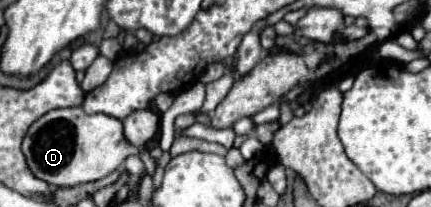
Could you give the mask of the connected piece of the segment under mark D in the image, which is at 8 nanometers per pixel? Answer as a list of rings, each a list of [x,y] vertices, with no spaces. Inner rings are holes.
[[[81,107],[53,109],[39,117],[23,139],[23,155],[29,171],[59,189],[91,183],[107,177],[111,171],[123,165],[129,155],[137,155],[139,149],[131,147],[123,139],[123,123],[109,115],[87,115]],[[75,137],[75,145],[73,145]]]

